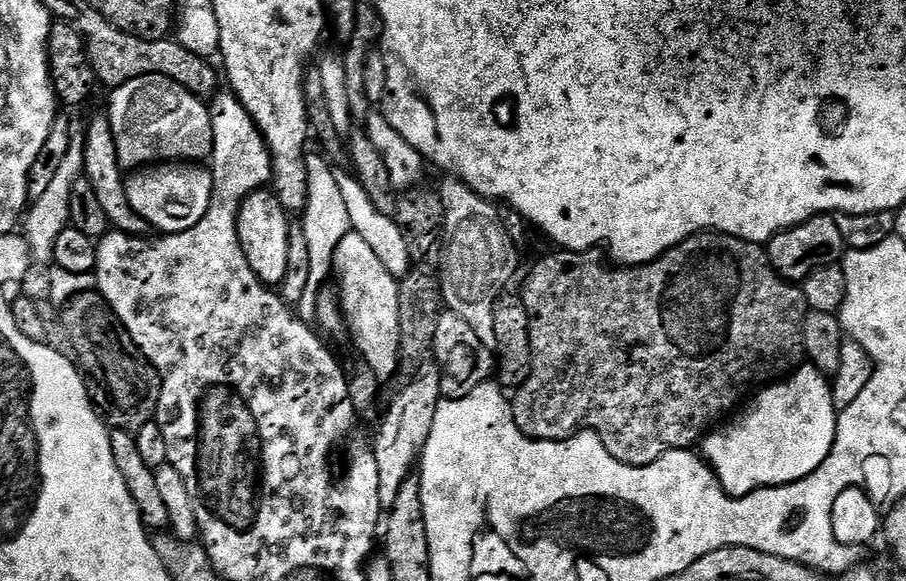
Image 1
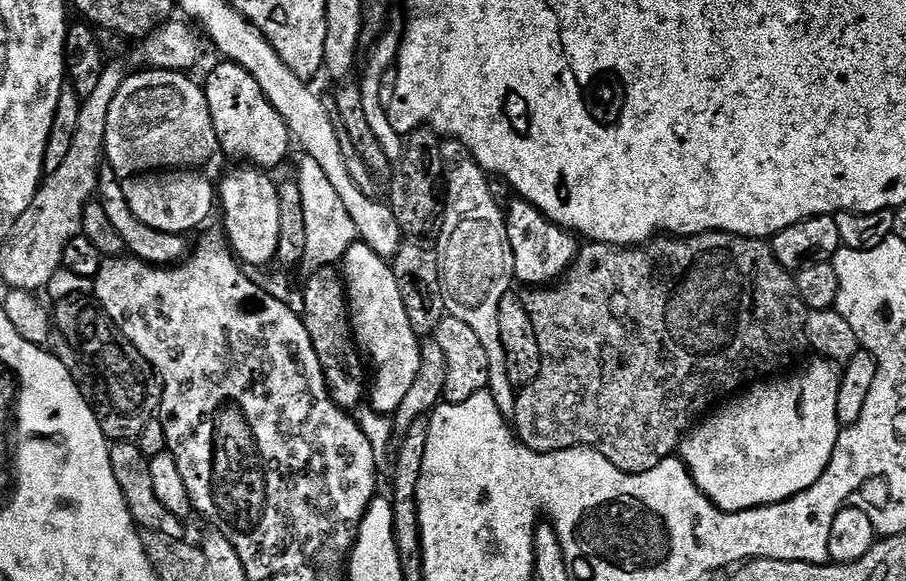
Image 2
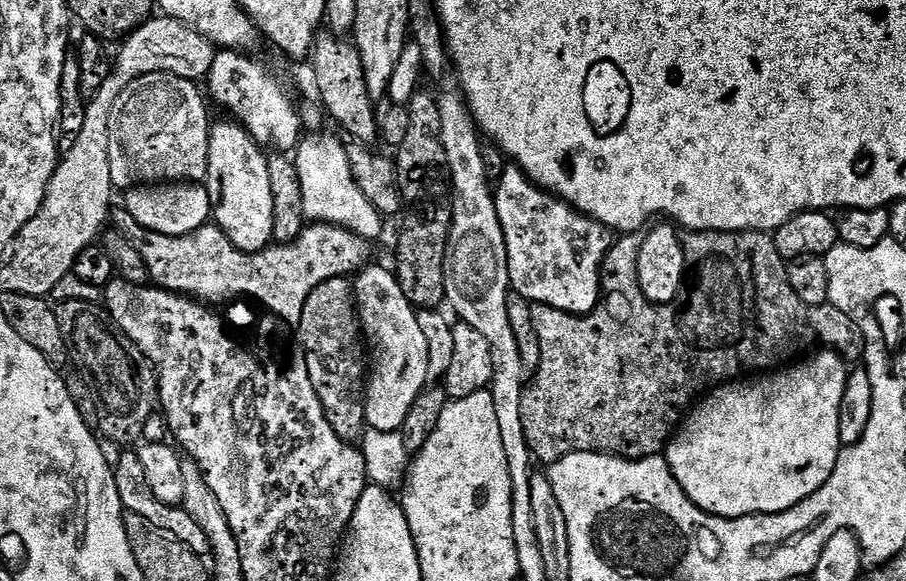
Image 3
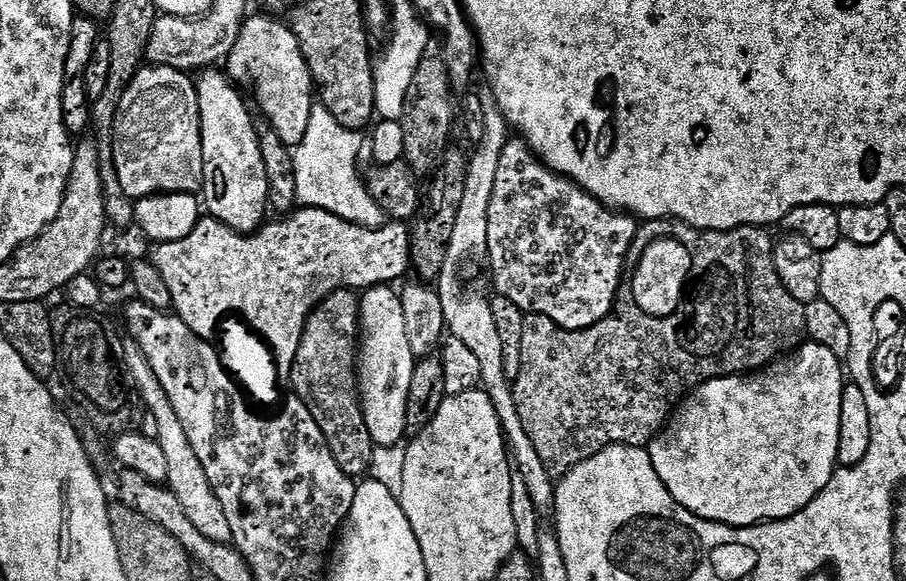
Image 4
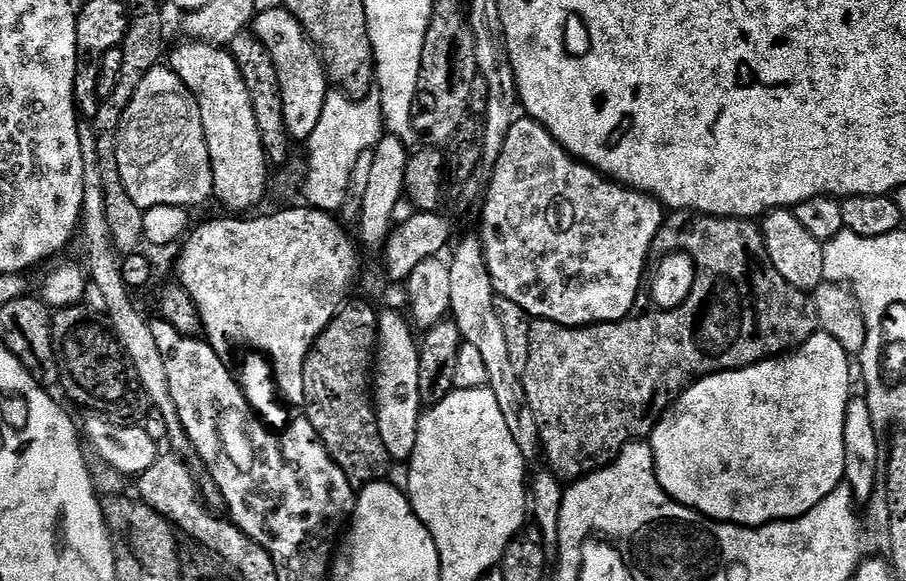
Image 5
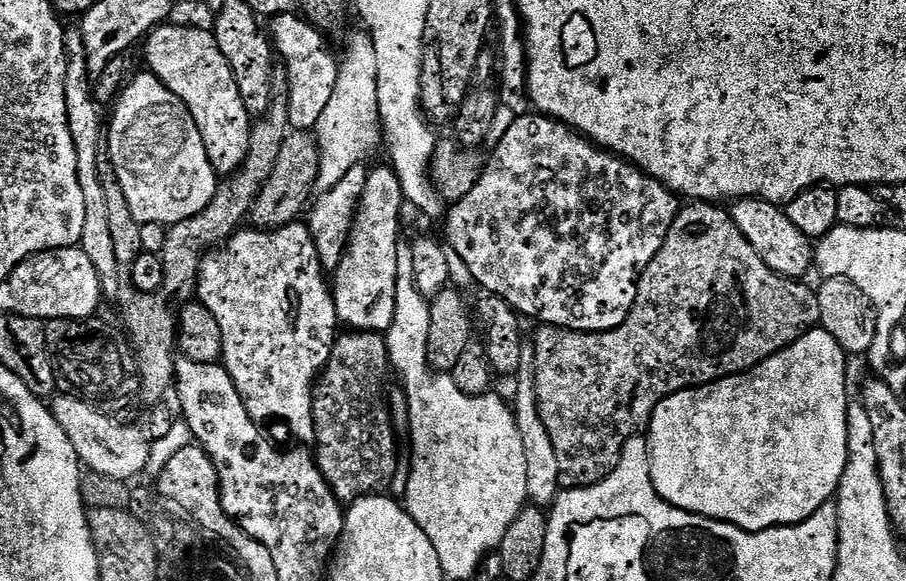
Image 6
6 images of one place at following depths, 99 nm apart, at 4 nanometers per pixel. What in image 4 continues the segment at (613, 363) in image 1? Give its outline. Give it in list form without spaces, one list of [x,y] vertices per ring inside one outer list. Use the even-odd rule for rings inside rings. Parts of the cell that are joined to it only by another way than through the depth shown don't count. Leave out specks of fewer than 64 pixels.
[[[760,226],[735,228],[725,232],[701,231],[697,235],[700,237],[697,238],[696,244],[694,243],[691,279],[687,284],[683,300],[676,312],[670,314],[669,317],[652,317],[650,314],[644,313],[635,302],[628,298],[621,299],[612,315],[607,316],[602,322],[573,332],[560,328],[553,320],[545,316],[528,314],[523,317],[524,321],[520,324],[520,360],[524,365],[521,366],[520,373],[514,376],[512,392],[526,434],[530,436],[531,442],[534,442],[539,457],[542,458],[546,470],[553,478],[565,476],[575,464],[589,460],[591,456],[612,444],[627,444],[630,448],[643,448],[651,444],[652,439],[660,433],[660,429],[668,423],[680,401],[704,381],[717,380],[719,376],[738,376],[767,368],[773,360],[779,360],[781,356],[795,352],[801,344],[805,343],[808,336],[805,305],[800,304],[798,298],[794,298],[794,294],[790,294],[790,290],[786,290],[782,278],[778,278],[774,240],[764,232],[767,231]]]

